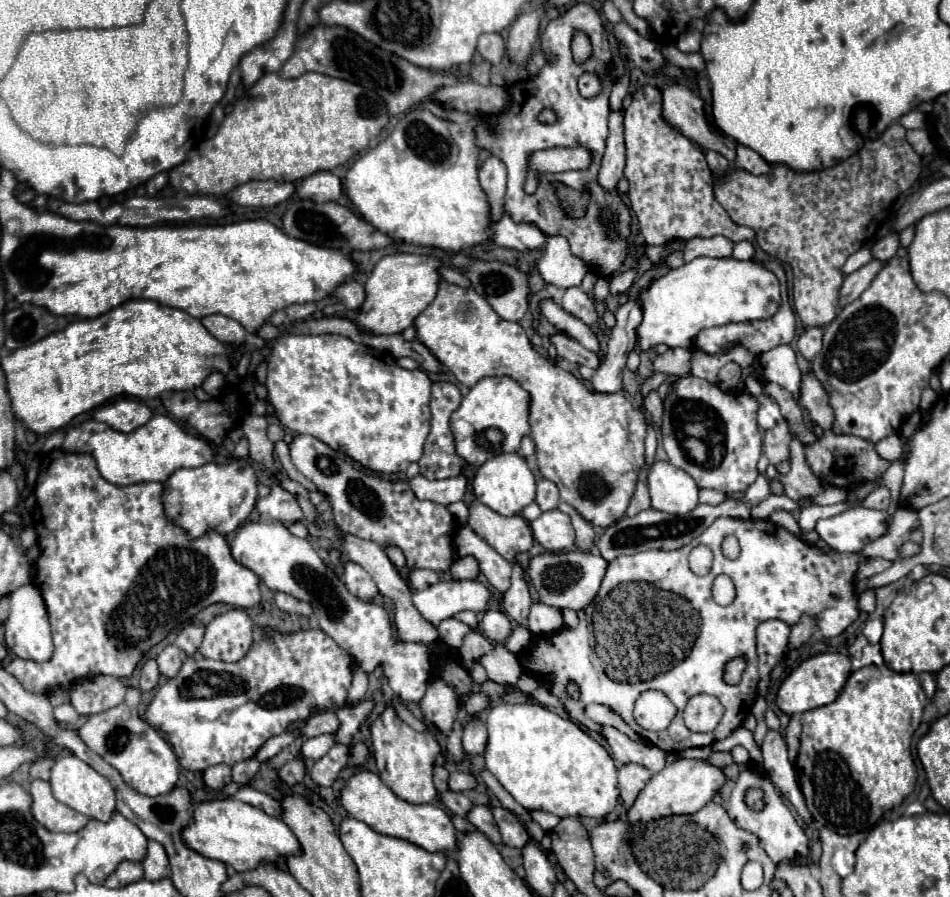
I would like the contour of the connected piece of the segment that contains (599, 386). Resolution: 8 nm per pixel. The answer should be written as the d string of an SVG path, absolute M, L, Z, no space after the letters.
M640 292L628 302L624 302L616 312L616 326L610 330L608 352L602 360L600 368L592 378L592 388L596 392L622 392L622 372L626 368L628 354L634 350L638 342L636 328L642 322L642 306L640 306Z

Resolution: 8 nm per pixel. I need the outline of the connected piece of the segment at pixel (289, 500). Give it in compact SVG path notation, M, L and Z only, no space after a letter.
M274 486L266 498L260 498L256 502L256 510L262 520L270 520L270 522L288 524L304 518L300 506L296 504L296 498L290 492L284 492L284 488L280 486Z

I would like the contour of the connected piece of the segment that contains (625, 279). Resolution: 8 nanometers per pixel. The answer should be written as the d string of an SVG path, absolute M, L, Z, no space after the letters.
M628 270L626 276L614 276L614 278L610 278L610 294L612 296L618 296L618 294L626 292L632 286L634 276L636 276L636 272L634 270Z

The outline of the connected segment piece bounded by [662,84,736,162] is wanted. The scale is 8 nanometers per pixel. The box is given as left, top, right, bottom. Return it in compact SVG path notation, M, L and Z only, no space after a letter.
M672 84L662 92L664 98L664 118L680 130L684 136L688 136L692 142L696 142L704 150L714 150L722 154L726 160L734 162L736 158L736 142L722 134L714 132L706 118L704 118L704 100L694 96L686 86Z

